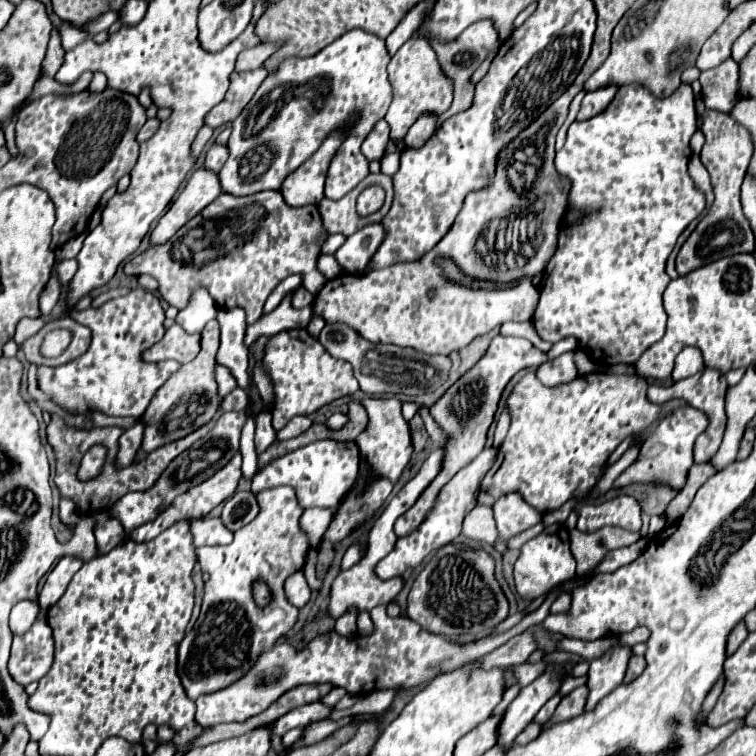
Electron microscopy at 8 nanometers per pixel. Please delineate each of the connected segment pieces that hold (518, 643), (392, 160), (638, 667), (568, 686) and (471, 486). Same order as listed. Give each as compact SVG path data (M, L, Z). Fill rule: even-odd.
M526 630L518 636L514 636L512 640L508 640L504 646L496 648L492 654L486 654L484 658L480 658L478 662L484 668L508 668L508 666L518 666L524 664L528 660L528 656L538 648L534 632Z
M394 152L394 154L386 154L384 158L382 158L382 172L384 174L388 174L388 176L394 176L394 172L398 170L398 166L400 166L400 152Z
M632 656L632 658L630 658L630 664L628 664L628 672L626 672L624 682L626 682L626 684L634 682L634 680L644 672L644 668L646 668L644 656Z
M566 676L564 682L562 682L562 688L560 688L560 694L570 694L574 688L586 684L586 676L580 676L580 678L574 678L574 676Z
M486 448L482 450L482 454L478 454L478 458L474 462L470 462L466 468L462 468L438 494L438 500L436 500L436 508L432 510L432 514L424 520L424 524L418 528L418 532L412 532L410 536L404 536L404 538L398 538L394 550L382 558L378 564L376 564L376 574L378 578L382 580L390 580L394 576L402 576L402 572L418 566L430 552L436 552L438 548L454 542L458 536L460 536L460 530L462 530L462 520L466 516L468 510L472 510L476 506L476 498L478 498L478 492L480 492L480 482L484 478L484 474L492 468L494 460L496 460L496 454L498 450L496 448Z

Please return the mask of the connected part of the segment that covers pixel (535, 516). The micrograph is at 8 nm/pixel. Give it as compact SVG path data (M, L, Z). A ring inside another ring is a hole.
M508 492L500 496L496 504L492 504L494 520L500 532L500 542L496 544L496 550L506 552L506 540L516 536L518 532L538 524L542 520L542 514L538 510L532 510L518 492Z

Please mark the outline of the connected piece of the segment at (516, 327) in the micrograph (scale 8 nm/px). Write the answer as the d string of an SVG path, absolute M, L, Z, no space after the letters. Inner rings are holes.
M532 321L506 322L502 324L500 330L502 330L504 336L520 336L520 338L526 338L526 340L530 340L536 348L540 348L540 350L544 350L544 352L548 352L548 350L552 348L552 344L548 344L548 342L544 342L544 340L538 338Z

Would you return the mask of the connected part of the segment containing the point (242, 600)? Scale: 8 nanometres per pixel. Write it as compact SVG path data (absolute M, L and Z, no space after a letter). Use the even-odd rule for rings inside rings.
M288 486L262 490L256 494L260 512L258 516L238 532L234 532L234 542L228 546L202 546L196 550L202 572L210 574L210 580L204 584L202 612L192 628L178 646L178 676L190 700L196 700L202 694L222 690L242 678L248 672L248 666L258 658L258 654L286 634L298 620L298 608L292 606L284 594L284 582L294 572L302 570L308 556L308 534L300 528L302 508L296 500L296 494ZM264 580L272 594L272 606L278 606L286 612L284 622L276 624L266 634L256 628L262 608L252 600L252 582Z

